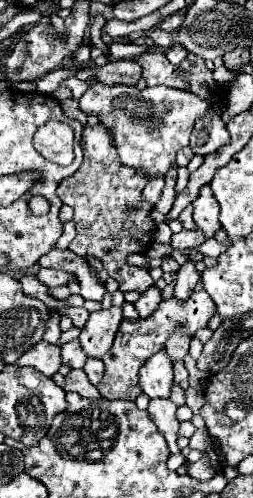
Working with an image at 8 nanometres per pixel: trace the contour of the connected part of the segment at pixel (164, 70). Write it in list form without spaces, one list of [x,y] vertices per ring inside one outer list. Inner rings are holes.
[[[154,51],[154,53],[144,53],[144,55],[136,57],[136,61],[142,65],[142,77],[146,79],[146,83],[150,87],[154,87],[154,85],[166,85],[166,87],[174,87],[174,89],[186,89],[186,91],[198,95],[200,99],[206,99],[210,113],[222,113],[222,103],[226,101],[226,91],[224,91],[224,87],[218,81],[214,81],[212,71],[204,65],[202,57],[188,53],[186,59],[180,65],[172,65],[166,59],[164,53]]]

